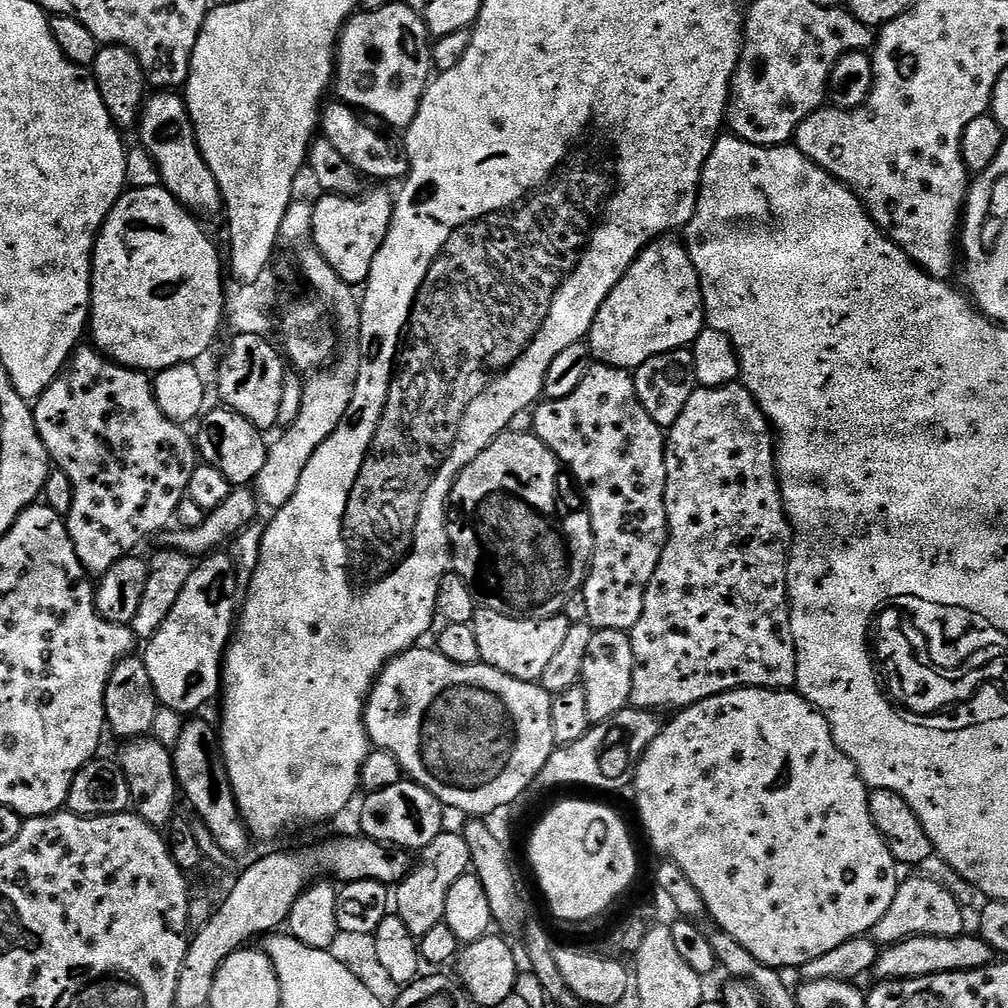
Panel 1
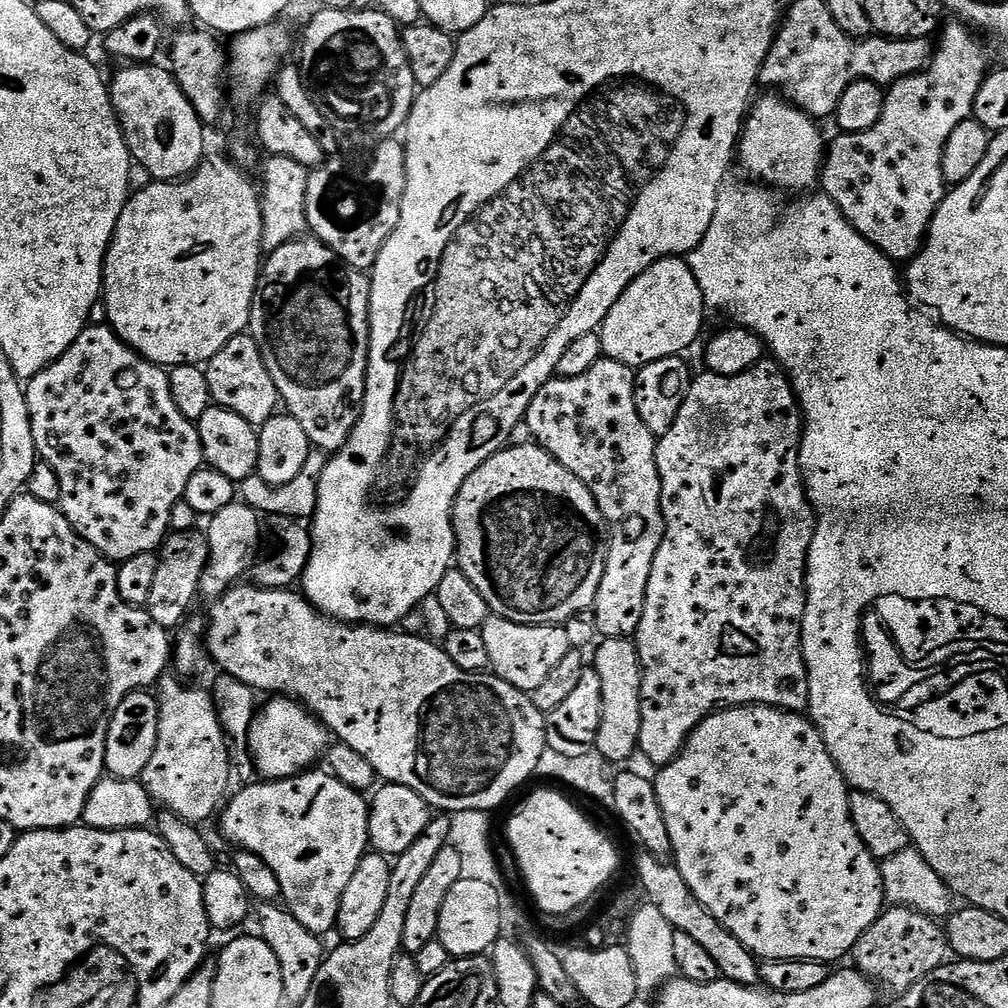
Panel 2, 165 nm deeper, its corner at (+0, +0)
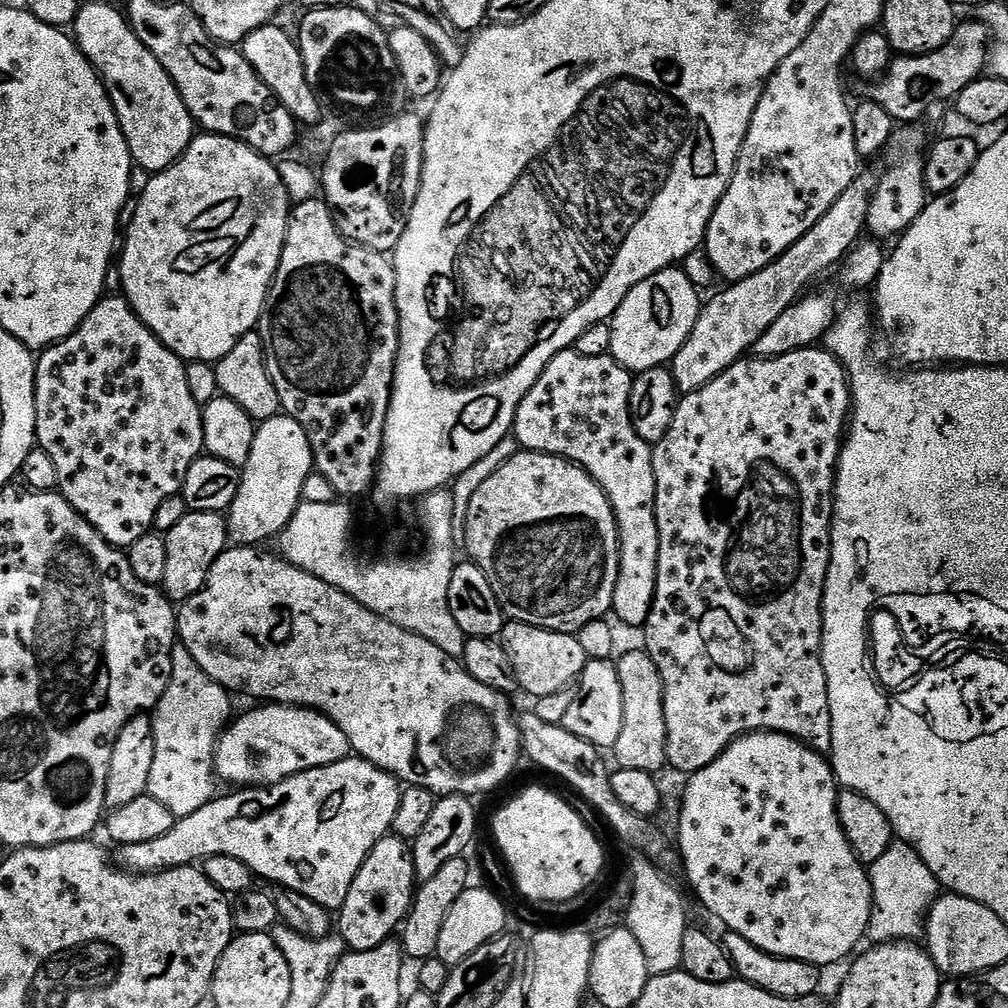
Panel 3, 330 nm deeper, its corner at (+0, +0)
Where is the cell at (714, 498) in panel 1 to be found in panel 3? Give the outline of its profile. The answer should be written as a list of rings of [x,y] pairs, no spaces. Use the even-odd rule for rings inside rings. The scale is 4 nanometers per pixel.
[[[813,346],[794,350],[790,354],[781,356],[765,356],[763,358],[745,358],[734,366],[730,366],[718,378],[714,378],[706,386],[689,392],[679,397],[674,414],[674,422],[670,422],[670,430],[666,430],[666,438],[662,438],[652,449],[652,461],[654,462],[654,478],[656,479],[656,521],[658,522],[658,582],[652,609],[648,615],[648,621],[644,623],[642,635],[644,635],[643,651],[654,662],[654,666],[660,675],[660,681],[664,687],[664,718],[666,724],[665,748],[666,764],[670,769],[677,768],[683,774],[691,774],[710,766],[718,754],[726,750],[740,736],[747,732],[781,732],[787,736],[793,736],[795,740],[807,744],[815,752],[828,754],[832,751],[832,727],[830,726],[830,706],[828,705],[828,691],[826,680],[820,661],[820,643],[822,642],[822,626],[824,625],[824,587],[826,586],[826,574],[830,566],[830,550],[832,549],[832,491],[836,489],[836,469],[840,463],[840,445],[846,439],[846,421],[852,410],[852,390],[848,383],[848,373],[843,364],[836,356],[830,354],[823,346]]]

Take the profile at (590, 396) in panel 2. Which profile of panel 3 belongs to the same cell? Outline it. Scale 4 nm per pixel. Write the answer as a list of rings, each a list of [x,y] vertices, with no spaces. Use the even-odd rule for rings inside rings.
[[[575,350],[560,352],[549,362],[546,370],[542,370],[538,382],[534,382],[534,386],[522,398],[522,402],[518,406],[518,414],[514,425],[514,440],[516,436],[521,449],[529,452],[541,452],[547,456],[560,456],[563,460],[569,460],[570,463],[578,465],[579,468],[583,468],[587,472],[588,477],[606,494],[606,498],[614,510],[616,529],[620,531],[620,569],[618,570],[618,582],[614,586],[614,602],[612,603],[611,615],[613,617],[617,616],[626,627],[640,630],[643,629],[644,623],[648,621],[648,615],[654,602],[654,594],[656,593],[660,539],[658,538],[658,522],[656,521],[656,479],[654,478],[654,462],[652,461],[653,445],[646,443],[642,438],[638,438],[638,434],[634,430],[632,415],[630,414],[630,390],[632,389],[633,379],[633,373],[629,372],[627,368],[623,368],[617,360],[612,359],[611,355],[586,358],[582,354],[575,352]]]

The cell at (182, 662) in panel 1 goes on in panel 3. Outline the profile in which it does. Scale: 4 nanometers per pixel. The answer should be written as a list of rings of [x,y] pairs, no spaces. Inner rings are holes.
[[[283,414],[263,421],[257,427],[250,458],[241,471],[238,494],[226,513],[231,543],[236,546],[256,546],[259,540],[279,537],[284,527],[294,518],[294,510],[303,501],[306,478],[313,475],[313,472],[312,447],[300,423]]]

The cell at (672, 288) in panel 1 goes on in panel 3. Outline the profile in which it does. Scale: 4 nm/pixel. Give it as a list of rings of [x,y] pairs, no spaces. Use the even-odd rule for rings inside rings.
[[[673,266],[646,278],[646,282],[638,282],[630,294],[618,306],[615,316],[610,323],[612,325],[612,350],[611,357],[617,360],[623,368],[627,368],[633,374],[639,374],[651,368],[663,368],[682,350],[686,338],[694,330],[694,322],[698,322],[702,307],[701,293],[692,285],[690,278],[686,278],[683,267]]]

